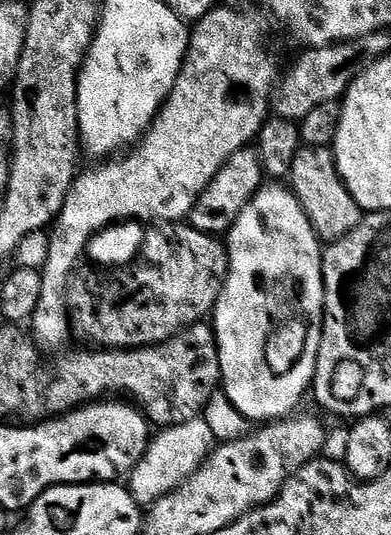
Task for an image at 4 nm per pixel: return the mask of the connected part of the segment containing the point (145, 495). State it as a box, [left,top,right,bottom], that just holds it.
[128,418,215,506]

